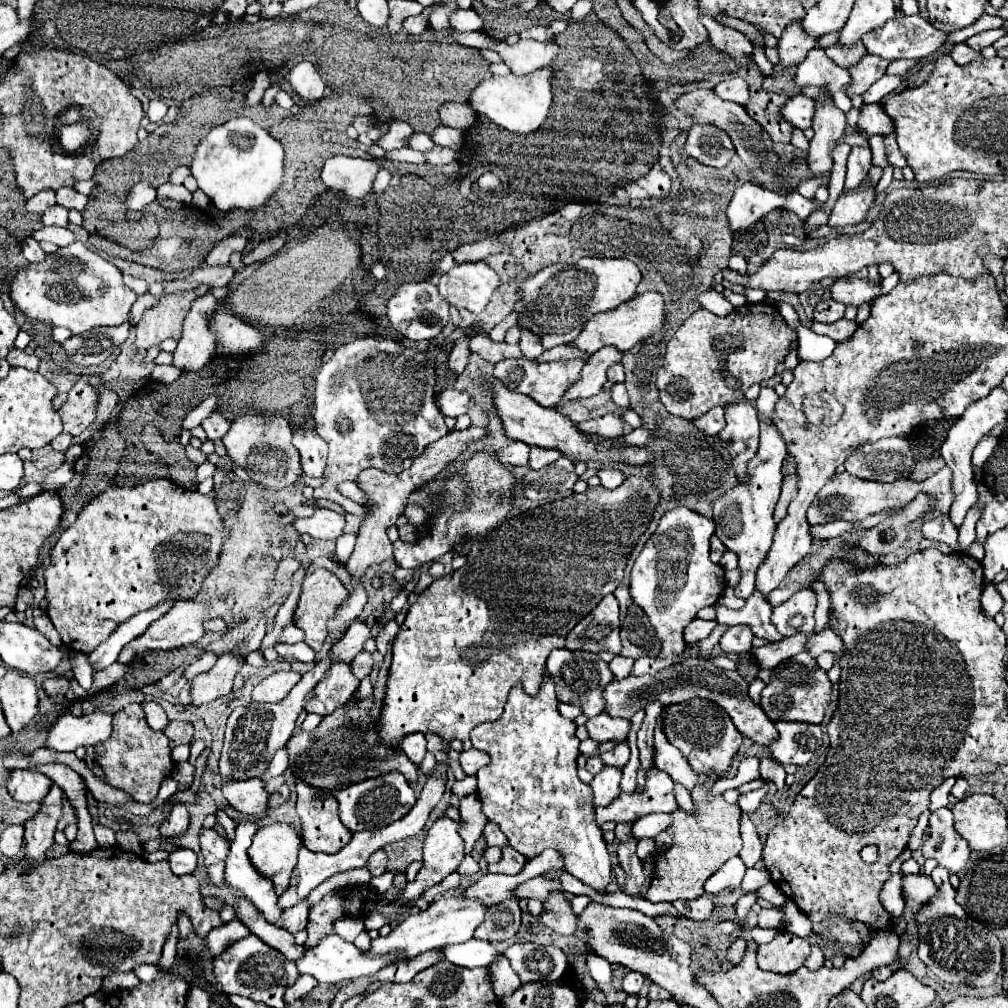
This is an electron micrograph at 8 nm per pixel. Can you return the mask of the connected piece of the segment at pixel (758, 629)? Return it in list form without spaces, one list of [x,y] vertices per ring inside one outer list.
[[[754,590],[750,594],[750,598],[746,600],[746,606],[742,610],[728,609],[723,605],[716,604],[717,622],[720,624],[746,624],[754,630],[756,636],[766,638],[770,642],[780,640],[782,636],[778,634],[776,626],[770,622],[770,614],[772,614],[772,606],[762,598],[760,590]]]

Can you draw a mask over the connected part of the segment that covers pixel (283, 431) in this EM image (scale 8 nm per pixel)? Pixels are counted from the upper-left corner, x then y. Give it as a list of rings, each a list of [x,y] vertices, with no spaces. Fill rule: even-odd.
[[[240,414],[232,420],[232,428],[222,438],[222,442],[228,450],[228,456],[232,456],[264,488],[286,488],[294,484],[302,472],[300,452],[292,444],[292,426],[284,416]]]

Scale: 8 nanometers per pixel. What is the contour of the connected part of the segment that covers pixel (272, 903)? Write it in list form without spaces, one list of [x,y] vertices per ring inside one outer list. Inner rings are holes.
[[[240,822],[238,826],[236,826],[236,838],[232,840],[232,844],[230,844],[230,856],[228,856],[228,860],[226,860],[226,882],[232,886],[232,888],[236,888],[238,892],[242,892],[262,914],[264,914],[264,918],[270,922],[270,924],[276,924],[276,922],[280,922],[280,918],[282,918],[282,908],[279,908],[277,905],[278,902],[278,894],[276,894],[276,888],[274,888],[274,882],[270,880],[270,878],[266,878],[266,876],[262,876],[258,870],[256,870],[256,866],[250,862],[250,856],[248,856],[248,848],[250,848],[250,842],[252,842],[252,838],[254,838],[254,834],[258,832],[258,822]]]

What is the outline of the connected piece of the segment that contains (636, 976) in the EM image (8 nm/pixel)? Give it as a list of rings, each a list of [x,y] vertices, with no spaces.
[[[628,972],[622,980],[622,990],[626,994],[638,994],[642,990],[644,984],[644,976],[640,972]]]

